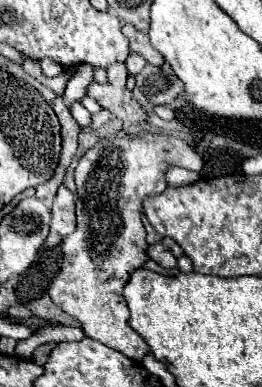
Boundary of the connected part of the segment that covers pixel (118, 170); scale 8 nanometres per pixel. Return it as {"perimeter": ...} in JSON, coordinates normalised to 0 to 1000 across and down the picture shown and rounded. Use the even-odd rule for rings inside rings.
{"perimeter":[[[462,344],[431,362],[397,362],[397,367],[366,372],[298,413],[290,444],[282,444],[290,481],[298,481],[298,496],[290,496],[298,584],[237,625],[237,646],[244,646],[237,698],[183,739],[183,760],[214,791],[229,791],[275,822],[305,827],[313,853],[336,873],[374,879],[374,884],[405,889],[412,899],[427,894],[435,904],[466,910],[473,920],[489,920],[511,935],[542,935],[550,920],[573,915],[573,899],[489,842],[496,806],[489,806],[489,786],[466,765],[466,744],[489,724],[489,708],[519,693],[542,693],[542,682],[565,672],[557,594],[550,594],[550,574],[542,574],[542,522],[565,506],[603,506],[626,496],[626,486],[634,486],[626,444],[634,444],[641,424],[672,424],[710,439],[763,444],[779,434],[779,419],[740,393],[740,382],[725,382],[710,367],[695,367],[679,357],[618,351],[618,346],[534,346],[534,351],[504,351],[504,346],[481,351],[481,346]],[[435,380],[462,390],[443,408],[435,408]]]}

